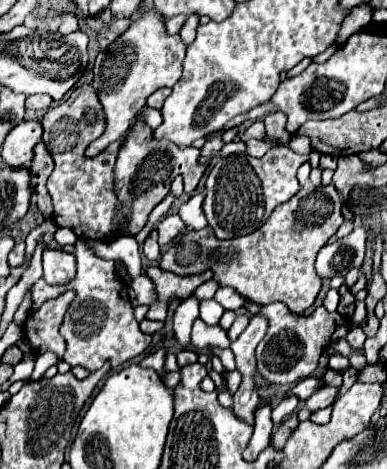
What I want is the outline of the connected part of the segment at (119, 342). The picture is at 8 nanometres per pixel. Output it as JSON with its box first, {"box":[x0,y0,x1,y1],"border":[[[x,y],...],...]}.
{"box":[31,239,151,371],"border":[[[81,239],[75,243],[75,257],[77,257],[75,279],[69,285],[56,286],[48,285],[43,278],[39,279],[31,288],[31,309],[35,311],[41,307],[45,299],[61,295],[61,291],[73,289],[77,297],[67,309],[67,315],[61,325],[61,335],[67,341],[63,361],[67,361],[69,365],[81,365],[87,371],[97,371],[107,359],[111,361],[113,367],[119,367],[121,363],[141,355],[149,347],[151,335],[145,335],[139,329],[139,323],[133,317],[129,295],[125,301],[127,289],[115,271],[115,263],[93,255],[93,251]]]}

